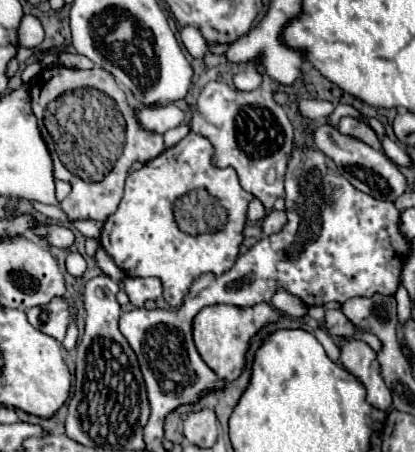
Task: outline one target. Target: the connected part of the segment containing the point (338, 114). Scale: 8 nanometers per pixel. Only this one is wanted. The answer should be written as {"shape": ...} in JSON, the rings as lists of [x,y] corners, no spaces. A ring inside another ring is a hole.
{"shape":[[[338,104],[336,106],[336,110],[324,120],[326,124],[338,124],[338,120],[342,118],[342,116],[358,116],[358,112],[352,108],[352,106],[346,106],[346,104]]]}

